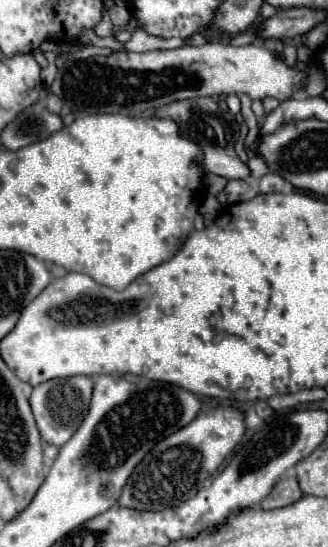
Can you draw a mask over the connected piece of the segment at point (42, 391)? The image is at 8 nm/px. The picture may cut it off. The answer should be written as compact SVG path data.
M85 375L51 379L51 381L45 381L37 387L33 387L31 409L33 409L35 421L37 421L39 433L47 443L51 443L55 447L61 447L63 443L69 441L69 437L77 431L83 417L87 415L89 401L91 401L91 391L93 391L93 379L85 377Z

